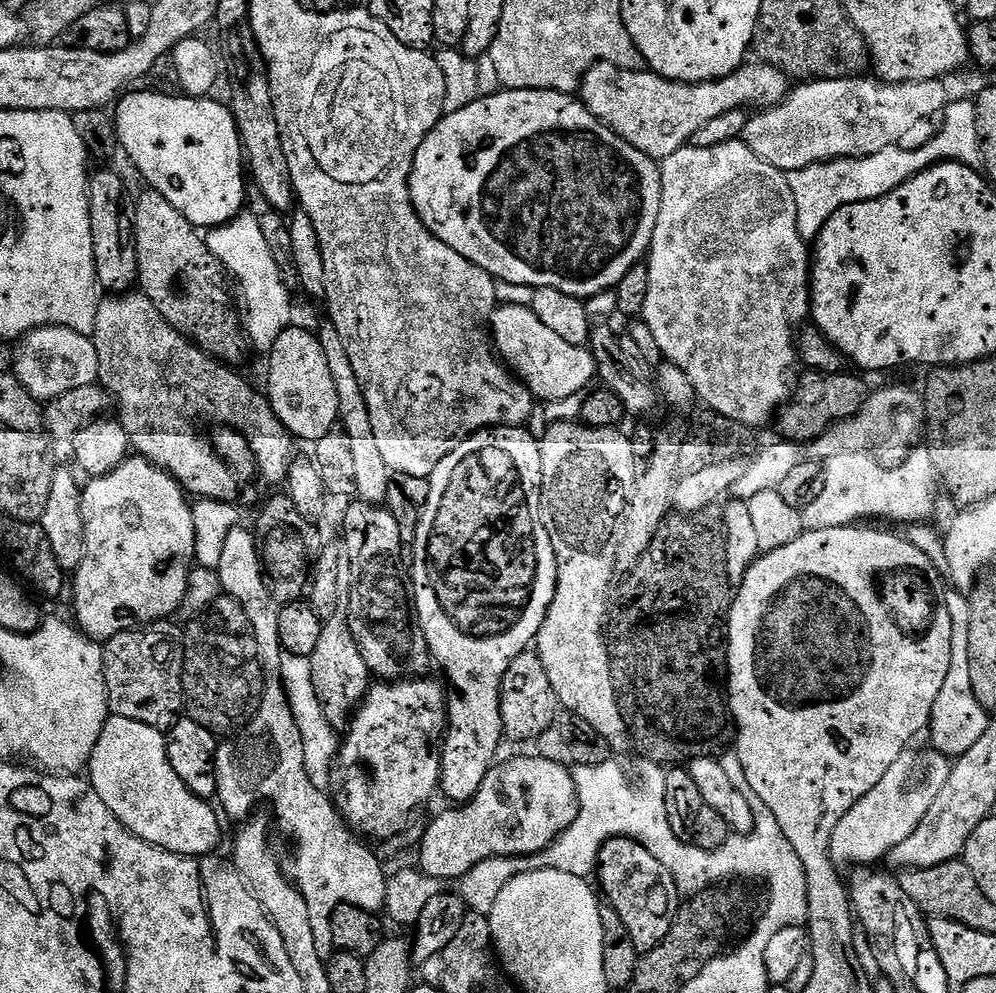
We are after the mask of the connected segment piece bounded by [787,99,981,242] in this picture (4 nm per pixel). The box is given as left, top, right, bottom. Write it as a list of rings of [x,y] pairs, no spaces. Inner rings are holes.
[[[953,99],[943,120],[944,125],[941,126],[940,133],[930,137],[917,152],[912,148],[904,148],[908,146],[893,146],[878,150],[878,154],[853,160],[828,160],[824,164],[806,166],[802,170],[787,173],[790,194],[794,194],[794,210],[797,211],[798,234],[801,238],[806,242],[815,241],[822,226],[826,226],[826,222],[842,206],[861,204],[890,194],[890,190],[902,186],[919,172],[931,168],[933,164],[955,162],[964,164],[967,168],[979,169],[980,143],[975,103],[971,99]]]

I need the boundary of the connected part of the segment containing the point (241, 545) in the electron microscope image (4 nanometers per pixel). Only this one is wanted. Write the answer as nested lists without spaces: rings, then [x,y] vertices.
[[[237,526],[230,530],[230,534],[226,534],[226,546],[222,546],[222,562],[220,563],[219,569],[220,573],[220,591],[223,595],[230,597],[238,606],[242,606],[242,610],[246,614],[246,618],[250,622],[252,627],[252,633],[256,639],[256,645],[258,646],[258,654],[260,655],[260,666],[264,670],[264,692],[260,695],[260,709],[256,711],[255,716],[240,729],[239,732],[235,733],[231,738],[225,739],[223,743],[217,747],[216,750],[216,795],[215,799],[220,800],[219,807],[222,809],[224,807],[223,815],[229,816],[232,820],[240,820],[239,822],[244,822],[249,819],[257,811],[256,808],[260,804],[260,800],[269,800],[272,803],[272,808],[276,811],[276,820],[280,823],[280,828],[282,831],[288,835],[288,840],[292,843],[292,872],[290,868],[290,876],[296,885],[296,889],[302,894],[302,898],[306,898],[306,906],[310,909],[310,927],[312,933],[314,934],[314,946],[318,950],[318,958],[322,958],[325,962],[332,959],[334,955],[334,949],[332,946],[332,935],[330,934],[330,918],[334,914],[334,910],[338,910],[338,906],[343,904],[353,904],[358,906],[362,910],[367,912],[379,913],[384,907],[384,899],[386,898],[387,882],[389,877],[384,874],[384,868],[380,865],[380,860],[367,848],[369,845],[365,843],[363,839],[358,838],[357,833],[353,832],[351,828],[348,827],[343,816],[340,815],[337,805],[332,804],[328,801],[328,792],[321,790],[318,786],[314,786],[314,782],[310,782],[310,774],[306,774],[306,762],[304,761],[304,750],[302,748],[302,736],[298,734],[298,724],[294,722],[294,714],[290,710],[290,702],[288,701],[288,695],[284,692],[284,684],[280,681],[280,658],[282,655],[282,649],[280,646],[280,639],[278,638],[278,614],[280,613],[280,608],[278,603],[276,604],[277,597],[268,588],[268,584],[264,580],[264,570],[260,566],[260,555],[256,549],[256,538],[251,531],[248,532],[243,526]]]

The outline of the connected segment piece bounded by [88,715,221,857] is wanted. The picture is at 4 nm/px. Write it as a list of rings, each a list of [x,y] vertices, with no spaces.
[[[109,715],[92,751],[88,778],[120,824],[140,840],[179,856],[215,853],[220,840],[221,817],[209,801],[194,795],[175,774],[169,762],[167,739],[161,729]]]

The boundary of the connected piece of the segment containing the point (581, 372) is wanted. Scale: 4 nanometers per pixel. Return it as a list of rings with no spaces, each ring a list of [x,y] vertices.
[[[501,303],[496,311],[492,313],[490,335],[494,341],[495,351],[501,361],[509,369],[514,370],[520,383],[525,384],[532,391],[533,397],[537,401],[547,402],[570,398],[571,396],[579,397],[585,391],[583,388],[596,376],[596,363],[591,351],[587,347],[575,348],[570,346],[570,342],[558,338],[558,334],[554,334],[554,330],[549,330],[543,324],[542,318],[538,318],[538,314],[532,312],[531,307],[524,305],[523,308],[520,304]]]

